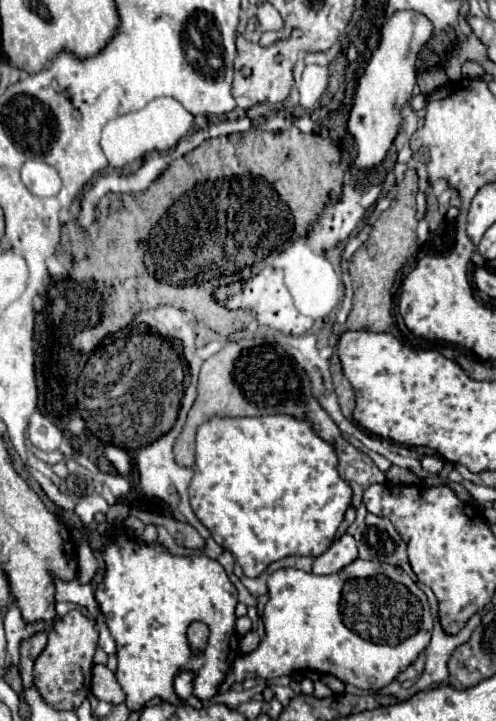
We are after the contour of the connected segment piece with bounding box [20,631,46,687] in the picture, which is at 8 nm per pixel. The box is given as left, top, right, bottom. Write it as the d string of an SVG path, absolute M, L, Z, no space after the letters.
M44 631L34 633L32 637L28 637L20 643L20 675L22 675L24 687L32 687L32 665L34 665L34 659L44 649L44 645L46 645Z

